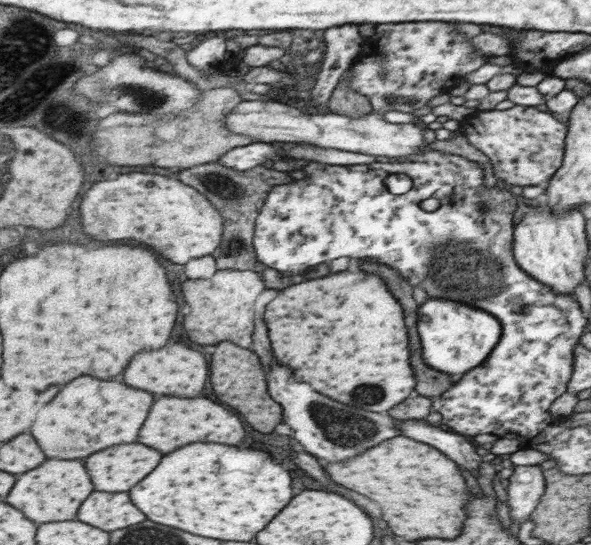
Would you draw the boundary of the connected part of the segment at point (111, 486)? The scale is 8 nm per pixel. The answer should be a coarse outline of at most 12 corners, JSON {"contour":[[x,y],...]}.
{"contour":[[140,443],[98,451],[84,462],[96,491],[120,493],[158,465]]}

